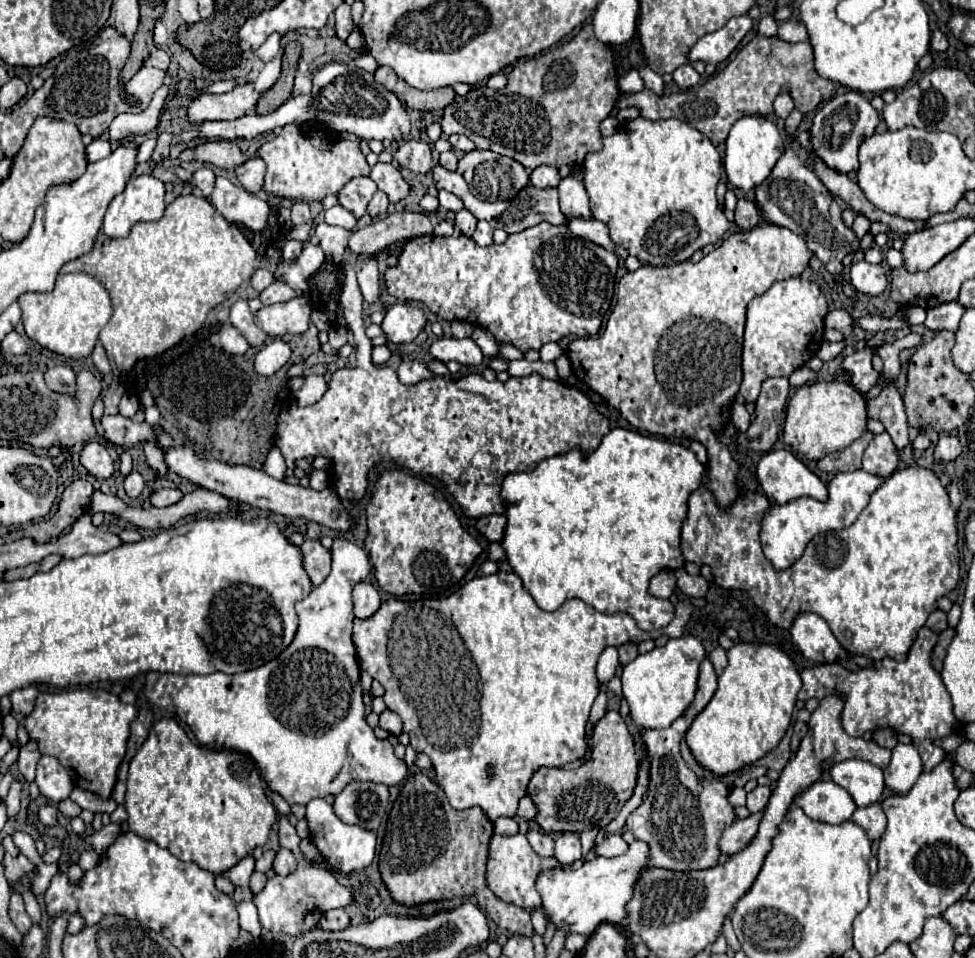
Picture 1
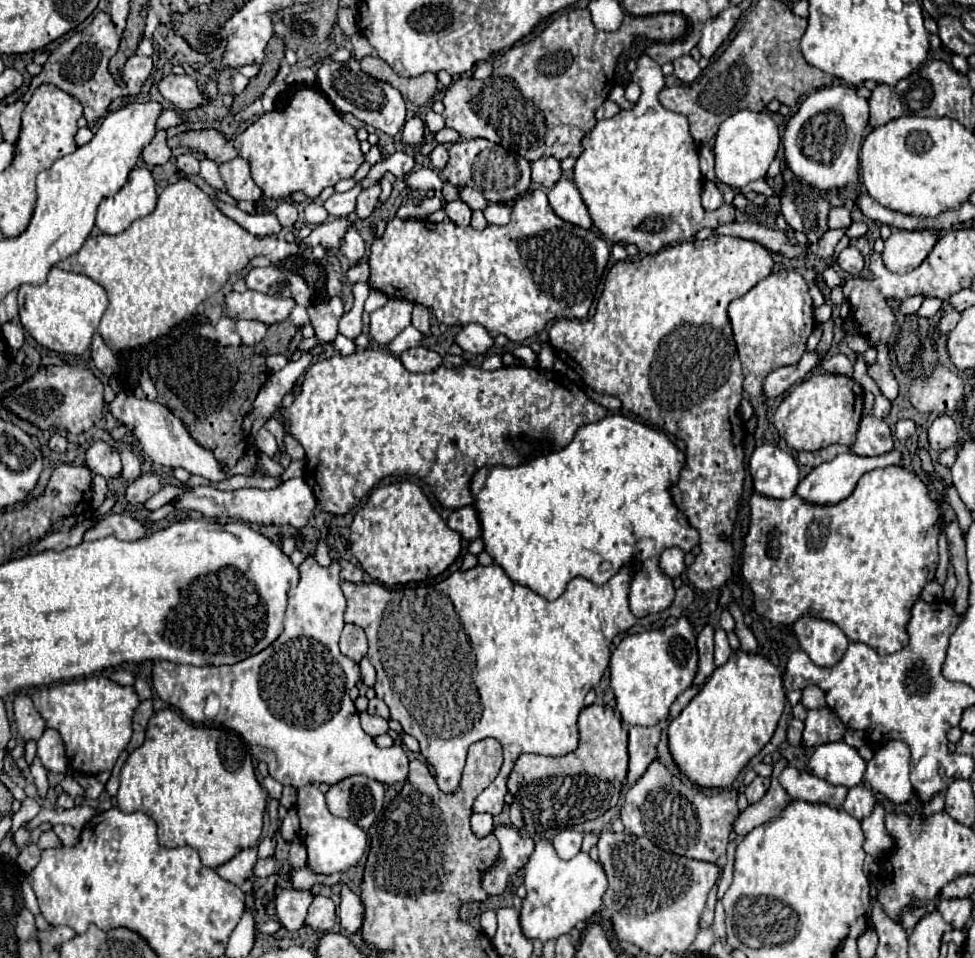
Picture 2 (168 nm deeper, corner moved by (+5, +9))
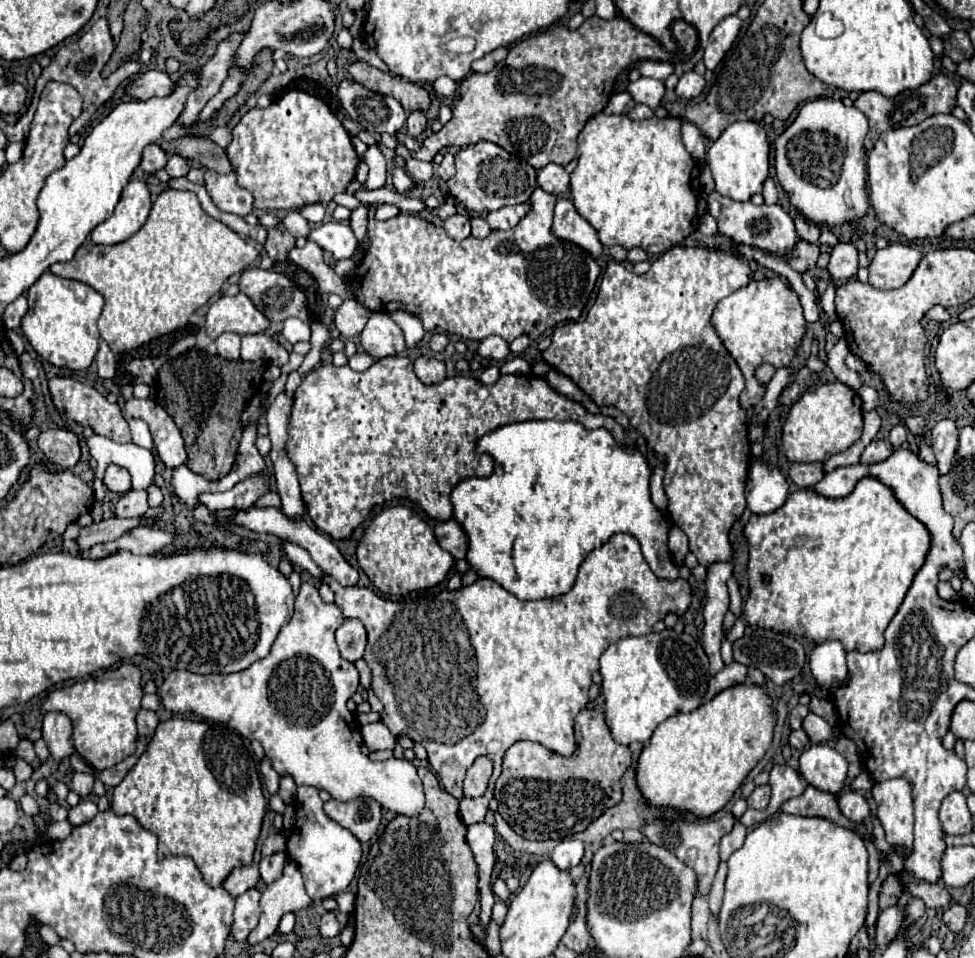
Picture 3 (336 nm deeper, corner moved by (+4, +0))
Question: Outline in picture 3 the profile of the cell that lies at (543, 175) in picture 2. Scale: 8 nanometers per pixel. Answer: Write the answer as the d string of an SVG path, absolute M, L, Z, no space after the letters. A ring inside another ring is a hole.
M550 163L546 167L542 167L538 171L538 185L552 193L552 195L560 195L560 193L566 193L568 187L570 187L570 175L566 173L566 169L562 165L556 165L556 163Z

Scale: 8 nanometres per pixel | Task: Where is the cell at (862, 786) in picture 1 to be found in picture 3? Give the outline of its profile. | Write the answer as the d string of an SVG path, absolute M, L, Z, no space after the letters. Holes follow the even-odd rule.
M828 743L810 745L800 755L798 773L822 791L840 791L848 773L848 761Z

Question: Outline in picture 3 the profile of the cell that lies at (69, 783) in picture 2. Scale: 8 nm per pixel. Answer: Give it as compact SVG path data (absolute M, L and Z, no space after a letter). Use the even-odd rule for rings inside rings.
M74 773L72 781L70 781L70 791L76 791L82 799L86 799L92 793L94 787L94 777L88 773Z

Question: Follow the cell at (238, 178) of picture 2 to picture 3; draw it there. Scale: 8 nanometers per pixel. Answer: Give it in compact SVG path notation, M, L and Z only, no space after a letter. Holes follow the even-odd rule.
M204 171L204 187L220 211L234 213L234 215L248 215L252 213L254 197L250 191L238 187L234 171L228 175L220 175L216 171Z

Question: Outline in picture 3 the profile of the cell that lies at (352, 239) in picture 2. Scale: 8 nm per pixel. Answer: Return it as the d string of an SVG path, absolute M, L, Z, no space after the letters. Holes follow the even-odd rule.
M328 221L312 229L310 241L318 243L324 251L330 251L334 259L350 259L356 251L358 241L350 231L350 225L344 221Z

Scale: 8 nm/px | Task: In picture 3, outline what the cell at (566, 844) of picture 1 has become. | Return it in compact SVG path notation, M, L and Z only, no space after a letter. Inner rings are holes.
M564 839L554 847L552 863L562 871L570 871L572 867L576 867L580 863L582 855L584 855L584 843L582 841Z

